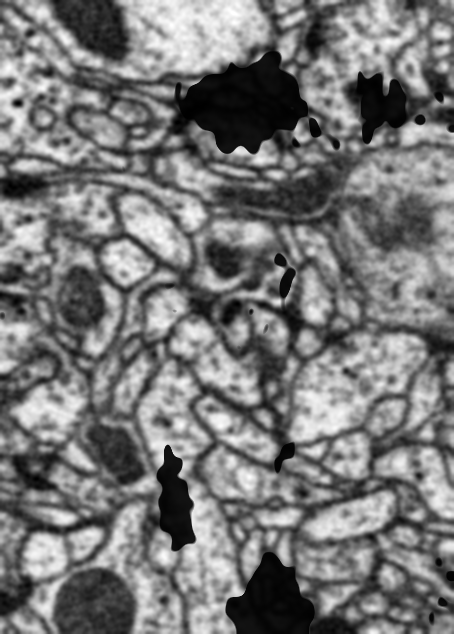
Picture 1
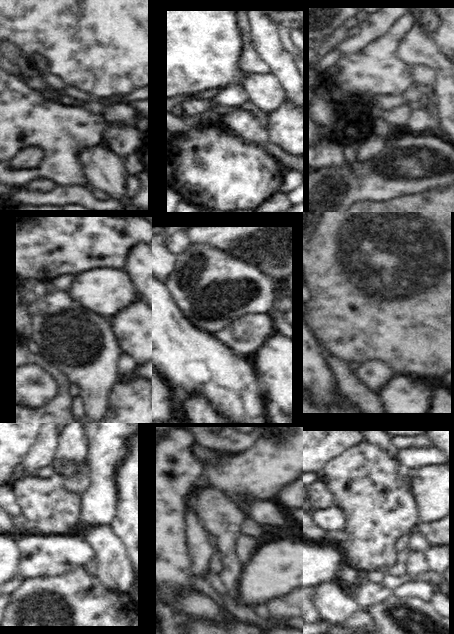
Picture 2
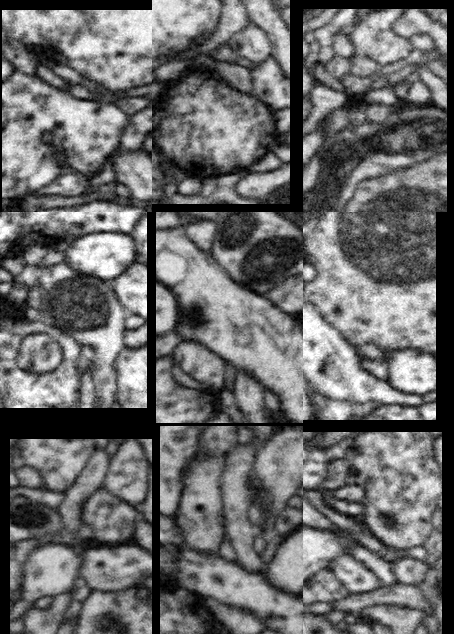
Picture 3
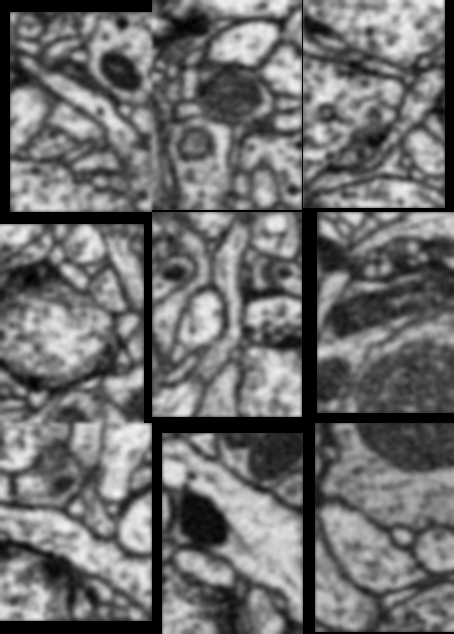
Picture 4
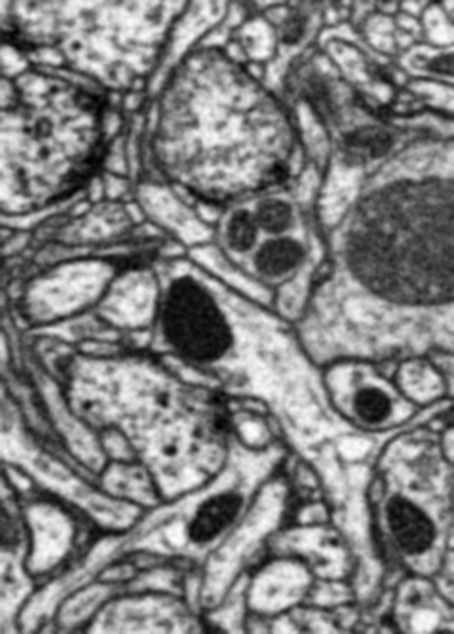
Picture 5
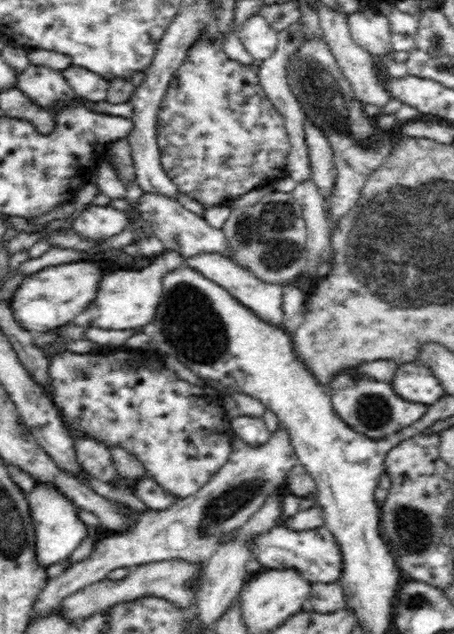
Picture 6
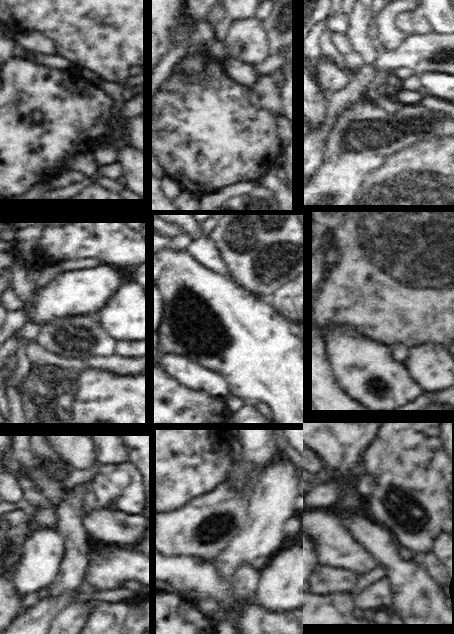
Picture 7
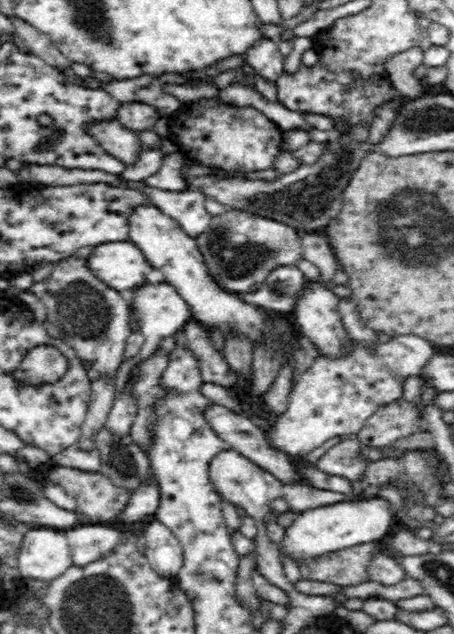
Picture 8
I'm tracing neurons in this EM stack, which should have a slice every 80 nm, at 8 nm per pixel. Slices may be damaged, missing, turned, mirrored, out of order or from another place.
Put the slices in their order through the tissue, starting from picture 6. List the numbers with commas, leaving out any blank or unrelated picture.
6, 5, 7, 4, 3, 2, 8, 1

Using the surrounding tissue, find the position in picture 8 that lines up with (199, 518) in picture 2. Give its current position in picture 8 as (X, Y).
(230, 492)

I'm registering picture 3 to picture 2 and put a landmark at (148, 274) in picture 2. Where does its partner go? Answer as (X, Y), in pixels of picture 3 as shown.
(161, 249)

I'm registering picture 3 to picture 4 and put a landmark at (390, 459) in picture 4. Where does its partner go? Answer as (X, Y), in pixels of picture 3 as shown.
(365, 280)

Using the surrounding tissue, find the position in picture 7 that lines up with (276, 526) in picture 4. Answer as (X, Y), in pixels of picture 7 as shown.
(269, 334)

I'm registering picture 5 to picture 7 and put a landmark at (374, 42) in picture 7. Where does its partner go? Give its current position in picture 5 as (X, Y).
(373, 49)

